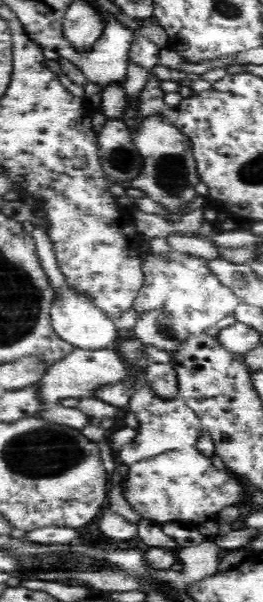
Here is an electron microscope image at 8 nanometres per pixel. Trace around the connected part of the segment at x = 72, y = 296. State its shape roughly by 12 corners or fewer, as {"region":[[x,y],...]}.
{"region":[[82,291],[55,293],[50,318],[76,348],[116,349],[117,321]]}

